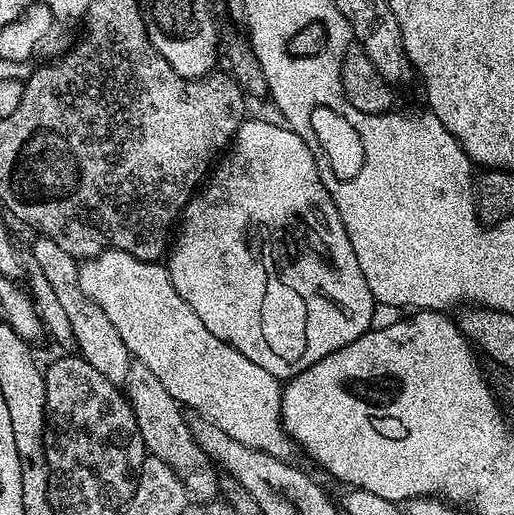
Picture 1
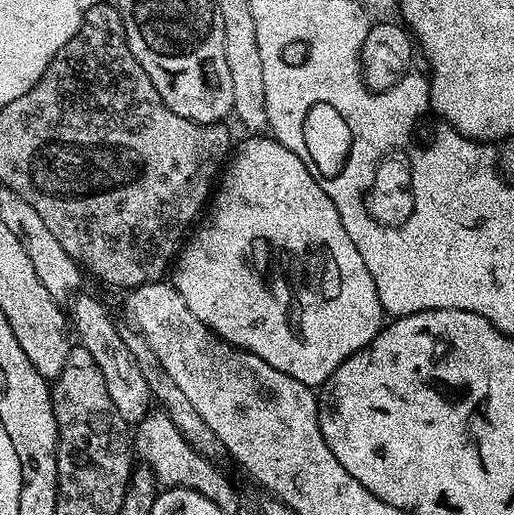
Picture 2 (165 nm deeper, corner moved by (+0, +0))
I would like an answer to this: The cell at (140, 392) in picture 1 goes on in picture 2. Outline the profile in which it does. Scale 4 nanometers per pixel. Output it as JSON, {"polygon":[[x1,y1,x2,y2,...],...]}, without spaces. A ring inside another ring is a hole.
{"polygon":[[77,295,71,301,73,312,70,312,70,324,74,329,75,339,79,347,90,350,90,358,98,362,98,370,102,370,102,378,106,378,106,390,110,390,110,402,114,402,118,414,122,414,122,418,129,422,139,422,148,415,148,403,152,404,154,400,147,388,146,379,142,376,134,355,130,354,125,342,122,342,120,328,112,321,103,302,84,295]]}

